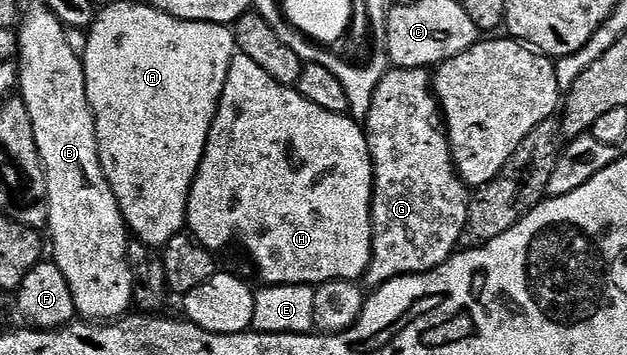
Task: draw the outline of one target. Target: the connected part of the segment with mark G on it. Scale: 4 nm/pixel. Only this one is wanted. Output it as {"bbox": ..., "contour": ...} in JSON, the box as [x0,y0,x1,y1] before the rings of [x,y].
{"bbox":[363,67,471,288],"contour":[[[390,67],[375,86],[373,105],[363,118],[363,127],[373,159],[373,257],[365,280],[374,288],[400,276],[429,272],[448,260],[461,243],[471,192],[453,165],[441,106],[426,69]]]}

